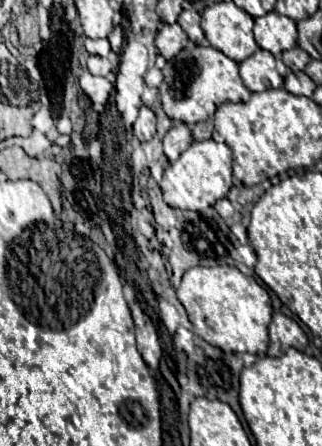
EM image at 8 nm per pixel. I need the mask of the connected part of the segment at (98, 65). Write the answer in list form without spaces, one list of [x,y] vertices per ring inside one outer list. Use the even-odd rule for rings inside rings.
[[[91,55],[91,57],[87,59],[87,69],[89,69],[93,75],[103,75],[103,77],[107,77],[111,71],[115,71],[113,63],[111,63],[109,59],[105,59],[105,57],[99,57],[99,55]]]

